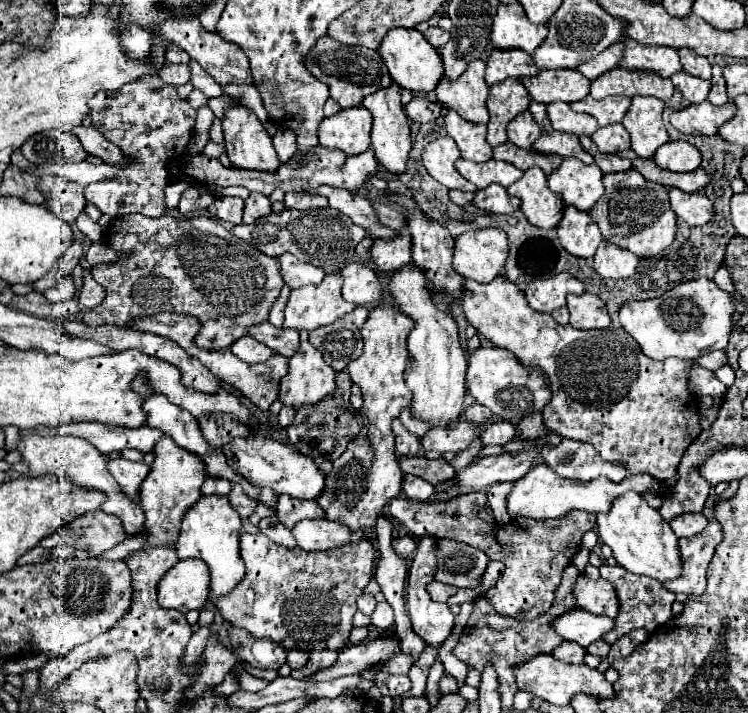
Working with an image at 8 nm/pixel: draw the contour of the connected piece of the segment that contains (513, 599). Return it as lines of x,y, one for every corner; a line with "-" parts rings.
471,492
443,502
413,502
407,498
393,498
387,504
389,514
403,524
411,534
435,534
437,538
451,538
483,550
489,558
505,564
503,574
483,598
495,608
497,614
513,620
535,620
553,606
553,594
561,584
561,574
569,566
569,560
579,550
581,536
595,528
595,514
571,512
565,518
553,520
529,520
515,518
507,526
489,526
481,522
475,508
485,504
485,492

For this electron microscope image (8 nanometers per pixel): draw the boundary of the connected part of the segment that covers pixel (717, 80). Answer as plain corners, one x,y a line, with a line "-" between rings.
713,64
713,78
711,78
711,92
709,92
709,102
711,104
715,104
715,106
721,106
721,104
725,104
725,102
729,102
729,98
727,98
727,92
725,92
725,78
723,78
723,72
721,72
723,68
721,66
717,66
717,64

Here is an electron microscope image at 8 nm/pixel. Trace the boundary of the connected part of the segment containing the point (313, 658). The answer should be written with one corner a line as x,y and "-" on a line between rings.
333,650
333,652
311,652
311,654
309,654
309,662
307,662
303,668
293,670
291,676
293,676
293,678
299,678
299,680
301,680
301,678
309,678
311,674
315,674
315,672
319,672
319,670
329,668
329,666
337,660
337,656
339,656
337,650

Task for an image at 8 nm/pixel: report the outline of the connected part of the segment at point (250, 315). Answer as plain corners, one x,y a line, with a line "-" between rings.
125,214
121,218
111,218
111,222
105,226
103,240
107,240
111,250
117,250
119,258
117,262
101,262
101,266
93,266
91,270
93,278
105,288
107,296
99,306
83,314
83,322
87,326
129,326
129,322
137,318
159,312
179,312
195,316
201,322
201,328
193,340
197,348
225,350
237,338
247,336
251,326
269,318
269,310
283,288
279,264
275,258
265,256
247,242
241,242
241,238
233,236
221,222
205,214
195,214
191,218
175,218
169,214
159,218

